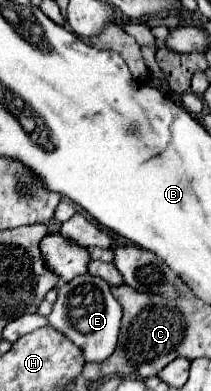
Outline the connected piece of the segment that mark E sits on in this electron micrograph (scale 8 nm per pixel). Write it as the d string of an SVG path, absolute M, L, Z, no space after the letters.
M83 274L59 288L53 312L47 316L49 324L63 332L75 346L83 350L85 362L105 362L115 346L121 326L121 306L113 298L109 284L97 276Z

